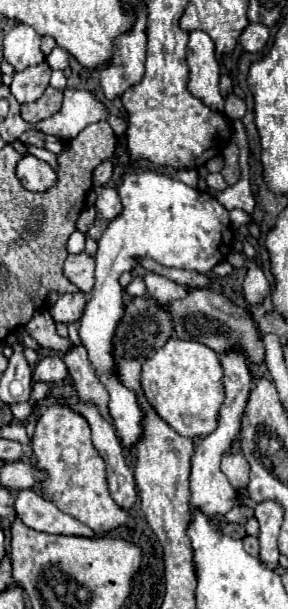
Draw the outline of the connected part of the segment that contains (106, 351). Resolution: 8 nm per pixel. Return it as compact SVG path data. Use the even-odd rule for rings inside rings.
M140 172L128 174L122 178L118 186L118 194L122 200L122 214L108 222L96 252L96 286L92 290L92 298L84 308L80 318L80 340L88 350L88 358L98 378L110 392L110 414L112 424L120 434L124 448L128 450L138 442L142 434L142 410L136 400L136 394L122 386L114 374L114 358L112 358L112 336L116 324L122 318L122 288L118 284L118 276L122 272L130 272L138 262L136 256L148 256L170 268L184 268L194 272L210 272L218 262L226 260L230 250L234 248L234 232L230 228L228 210L206 190L196 190L186 186L184 182L162 176L156 172Z

